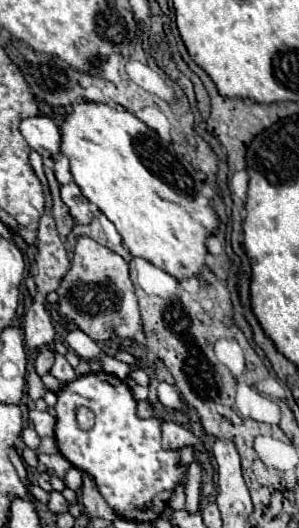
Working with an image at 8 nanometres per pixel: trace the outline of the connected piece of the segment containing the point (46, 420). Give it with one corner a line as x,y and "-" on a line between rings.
31,409
31,411
29,411
29,419
33,421
35,431
39,433
39,437
53,437
53,431
55,431
55,419
53,419
49,413

